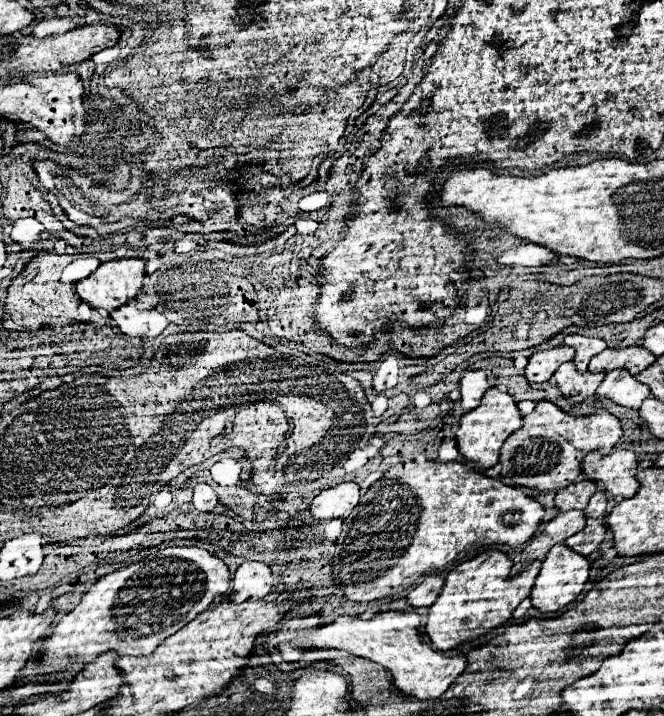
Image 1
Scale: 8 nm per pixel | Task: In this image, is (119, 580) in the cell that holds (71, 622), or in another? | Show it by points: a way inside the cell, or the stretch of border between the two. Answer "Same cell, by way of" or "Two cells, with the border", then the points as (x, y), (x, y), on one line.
Same cell, by way of (101, 589)

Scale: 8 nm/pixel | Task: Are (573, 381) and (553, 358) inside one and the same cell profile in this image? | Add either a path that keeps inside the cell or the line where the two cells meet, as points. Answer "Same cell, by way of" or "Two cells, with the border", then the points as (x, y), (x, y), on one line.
Two cells, with the border (551, 380), (551, 378), (554, 376), (554, 373), (558, 370), (558, 367), (561, 367), (564, 363), (573, 361)

